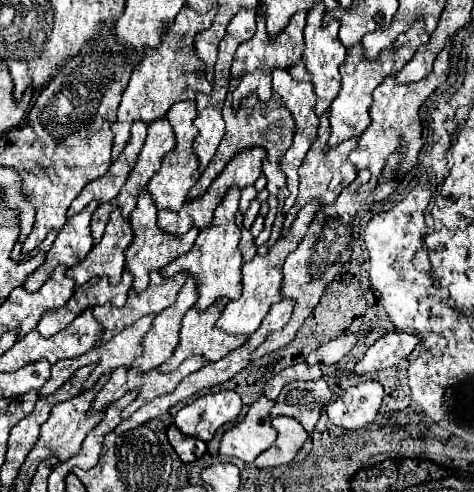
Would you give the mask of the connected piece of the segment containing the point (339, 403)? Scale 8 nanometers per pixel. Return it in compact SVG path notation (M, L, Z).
M366 381L362 385L348 387L336 401L328 403L326 415L338 427L360 429L376 417L382 395L384 391L378 381Z

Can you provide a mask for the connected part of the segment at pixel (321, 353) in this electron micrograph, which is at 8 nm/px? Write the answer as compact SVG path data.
M344 335L338 339L332 339L330 343L322 345L316 349L320 363L324 365L334 365L336 361L340 361L344 355L348 355L348 351L356 345L356 337L354 335Z

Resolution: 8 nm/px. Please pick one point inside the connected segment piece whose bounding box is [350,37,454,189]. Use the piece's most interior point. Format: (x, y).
(395, 112)

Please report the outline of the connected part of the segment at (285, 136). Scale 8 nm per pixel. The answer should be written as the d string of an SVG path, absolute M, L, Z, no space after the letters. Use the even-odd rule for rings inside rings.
M230 89L228 101L224 103L222 117L226 121L224 139L222 139L214 159L208 163L208 167L204 169L204 173L200 175L196 185L190 189L188 199L196 199L198 195L202 195L236 153L240 153L246 147L266 147L268 155L264 157L264 175L268 179L268 191L272 195L276 195L280 203L284 203L284 199L288 197L288 189L286 189L286 175L280 169L280 159L292 145L292 135L296 133L296 123L292 123L292 113L288 111L288 107L284 107L284 103L280 103L280 99L276 99L276 93L274 93L272 99L268 99L268 103L260 103L260 99L256 99L256 95L248 95L248 99L244 99L244 103L238 109L234 109L232 107L232 89Z

